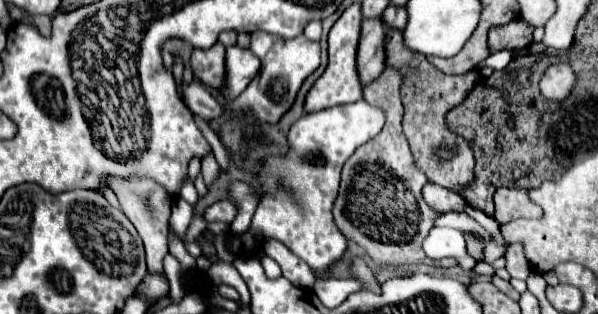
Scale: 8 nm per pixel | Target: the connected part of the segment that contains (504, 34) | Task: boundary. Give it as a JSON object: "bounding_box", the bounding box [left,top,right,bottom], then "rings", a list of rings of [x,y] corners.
{"bounding_box":[489,19,533,53],"rings":[[[515,19],[501,27],[489,29],[489,49],[491,53],[497,51],[523,51],[533,43],[533,27],[521,19]]]}

